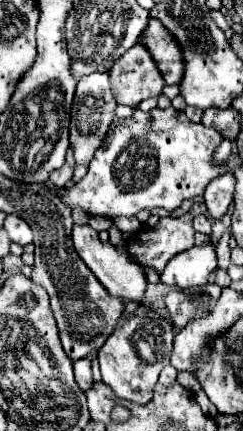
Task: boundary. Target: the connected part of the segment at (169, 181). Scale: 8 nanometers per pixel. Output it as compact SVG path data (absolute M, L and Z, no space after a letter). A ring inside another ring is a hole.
M135 109L127 119L113 119L101 151L97 151L93 163L89 163L87 175L71 189L55 189L49 181L45 183L59 195L69 207L83 207L89 215L119 217L137 215L139 209L163 207L167 211L177 209L185 199L203 195L205 187L221 173L225 165L213 165L213 151L221 143L217 131L203 123L193 123L183 111L169 109Z

